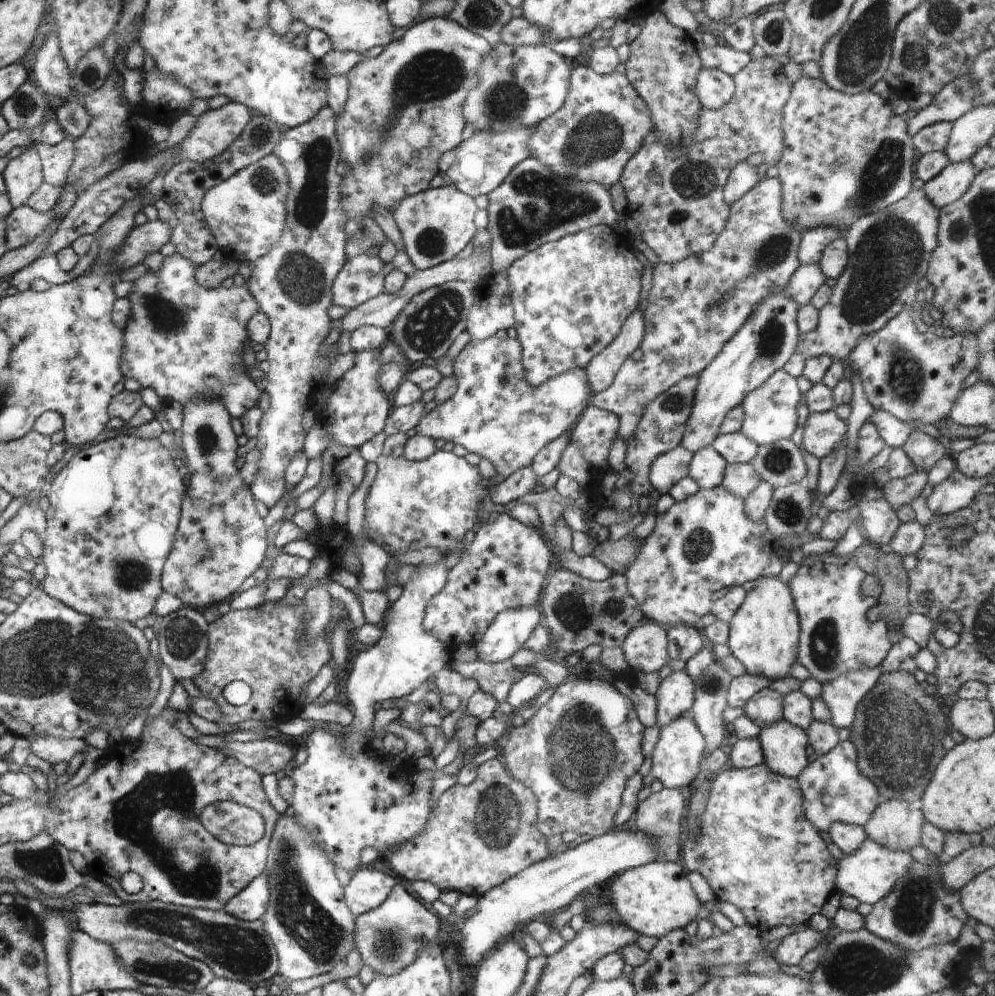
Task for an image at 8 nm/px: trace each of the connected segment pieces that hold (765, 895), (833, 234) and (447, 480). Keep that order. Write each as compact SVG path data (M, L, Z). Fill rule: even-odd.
M766 763L747 769L737 769L736 767L729 766L729 768L720 771L717 775L710 777L706 808L700 815L698 830L694 834L684 833L683 835L682 845L680 846L681 863L690 872L694 870L700 872L706 878L706 882L710 885L710 888L712 888L717 901L736 905L746 914L746 917L749 918L748 920L751 920L750 925L759 930L769 930L776 928L776 926L782 926L782 924L797 927L808 924L814 914L820 914L820 910L826 904L826 900L834 892L837 892L835 878L838 862L830 854L827 842L821 837L820 831L814 828L803 814L803 796L798 786L797 778L776 774L767 768Z
M816 227L801 234L797 257L801 265L818 265L823 250L844 232L835 227Z
M438 449L419 461L382 455L376 463L377 477L365 498L364 534L392 557L424 547L437 548L447 556L468 530L478 526L487 479L464 457Z

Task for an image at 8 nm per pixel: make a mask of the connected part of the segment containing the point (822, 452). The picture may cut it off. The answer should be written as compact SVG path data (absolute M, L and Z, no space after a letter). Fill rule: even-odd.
M834 410L810 413L804 428L803 446L821 460L842 442L846 432L847 423L840 420Z

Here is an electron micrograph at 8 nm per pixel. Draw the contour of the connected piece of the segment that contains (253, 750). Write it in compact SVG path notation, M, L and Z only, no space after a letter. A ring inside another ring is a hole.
M268 738L249 742L229 741L217 749L262 776L276 774L280 770L289 770L292 766L293 753L290 746L281 743L278 739Z

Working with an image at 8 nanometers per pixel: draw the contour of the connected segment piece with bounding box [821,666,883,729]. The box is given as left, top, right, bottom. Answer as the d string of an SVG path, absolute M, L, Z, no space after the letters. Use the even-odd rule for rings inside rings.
M881 666L838 675L833 681L821 684L823 701L831 712L831 723L838 728L850 728L858 703L872 690L882 674Z

